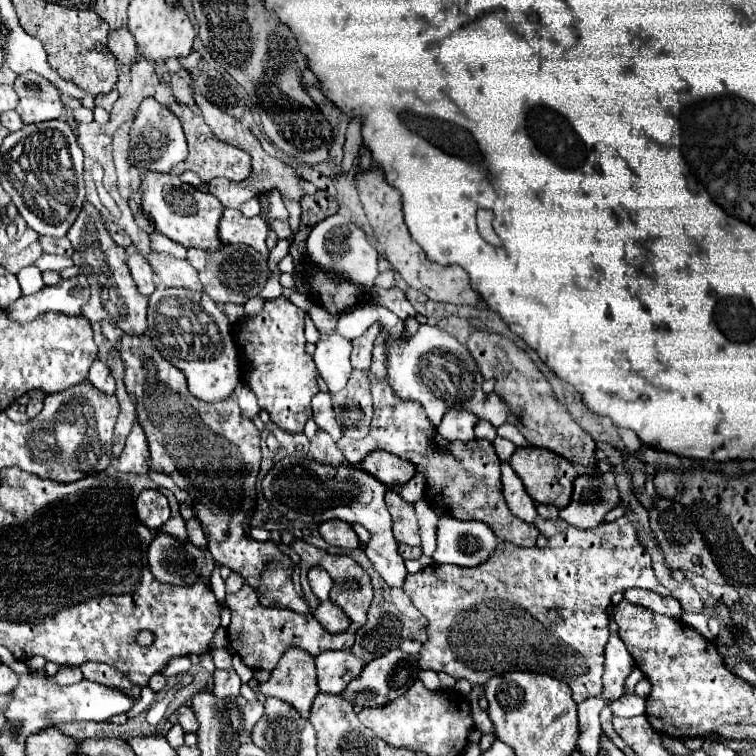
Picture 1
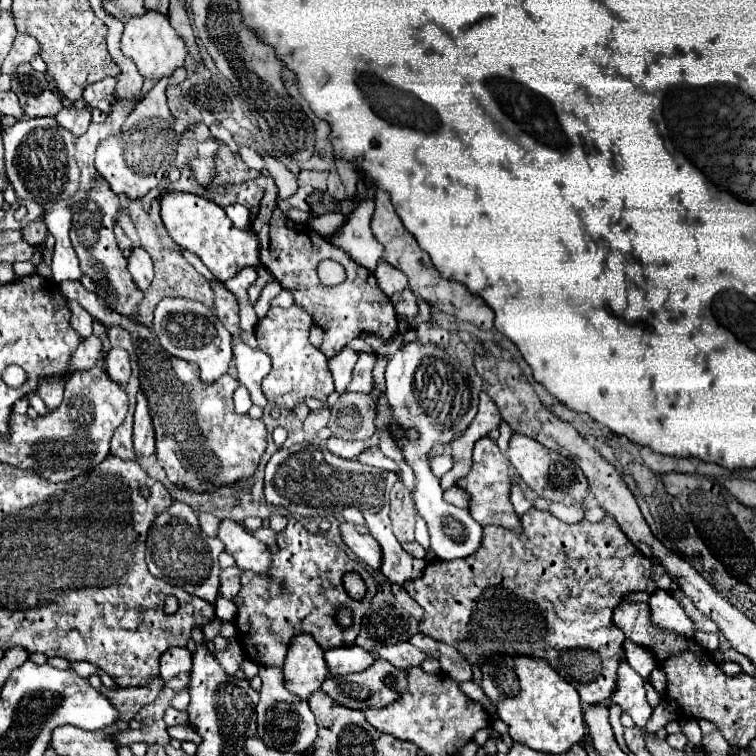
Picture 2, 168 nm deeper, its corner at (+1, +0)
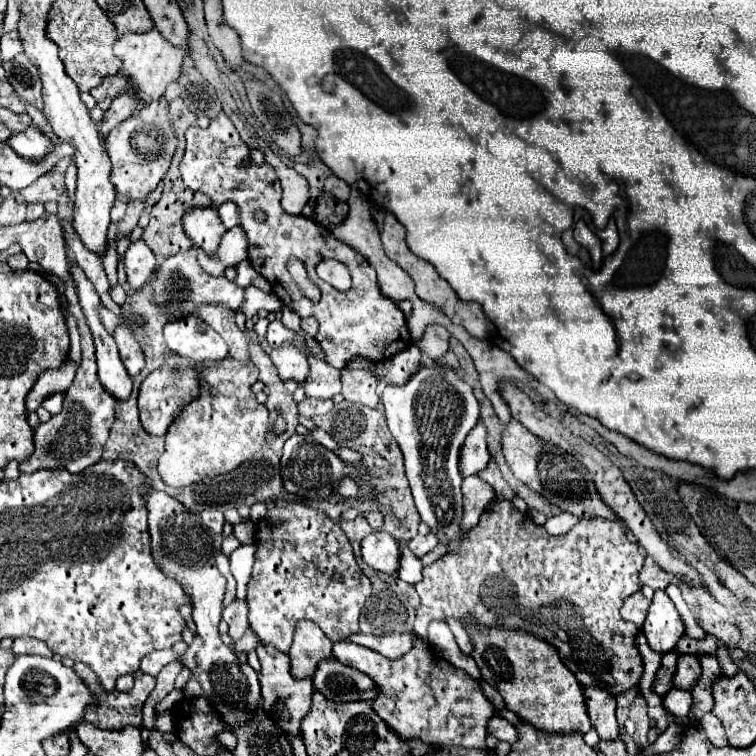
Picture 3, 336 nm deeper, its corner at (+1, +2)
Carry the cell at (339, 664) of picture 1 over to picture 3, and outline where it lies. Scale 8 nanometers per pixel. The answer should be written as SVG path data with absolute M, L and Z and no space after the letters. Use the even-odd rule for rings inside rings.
M350 640L336 642L332 654L342 664L370 674L376 680L380 686L380 696L378 704L372 708L400 738L422 740L440 748L486 748L486 722L492 718L494 706L486 700L472 676L454 668L444 658L438 658L430 648L424 648L420 640L414 640L414 648L396 660L388 660L378 652L358 646Z

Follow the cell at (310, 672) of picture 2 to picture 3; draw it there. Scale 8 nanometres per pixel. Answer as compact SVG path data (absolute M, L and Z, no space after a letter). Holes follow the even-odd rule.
M300 620L288 656L292 662L292 674L296 678L310 678L320 660L332 658L332 642L314 622Z

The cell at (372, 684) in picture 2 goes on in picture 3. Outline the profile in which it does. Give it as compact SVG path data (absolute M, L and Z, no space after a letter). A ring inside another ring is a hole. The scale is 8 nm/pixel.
M336 658L322 660L312 676L312 682L316 690L334 702L368 702L380 694L370 676L340 664Z

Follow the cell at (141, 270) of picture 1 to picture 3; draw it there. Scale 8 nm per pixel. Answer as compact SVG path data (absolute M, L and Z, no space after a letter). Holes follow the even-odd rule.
M136 240L128 246L126 254L126 274L128 274L128 284L132 288L140 288L142 284L146 284L152 276L152 270L156 266L156 260L154 260L154 254L152 250L142 242L142 240Z

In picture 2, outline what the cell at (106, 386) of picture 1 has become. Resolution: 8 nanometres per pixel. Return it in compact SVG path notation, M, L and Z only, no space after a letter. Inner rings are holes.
M112 348L112 350L108 352L108 360L104 360L102 366L104 366L106 374L108 374L114 382L118 382L120 386L126 384L128 378L130 378L130 374L132 374L130 356L128 356L128 352L126 352L124 348Z

